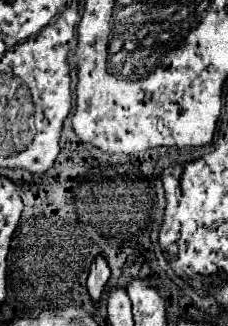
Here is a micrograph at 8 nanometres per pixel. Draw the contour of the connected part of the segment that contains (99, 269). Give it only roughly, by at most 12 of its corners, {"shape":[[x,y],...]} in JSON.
{"shape":[[97,256],[91,264],[87,290],[99,302],[109,280],[107,262]]}

